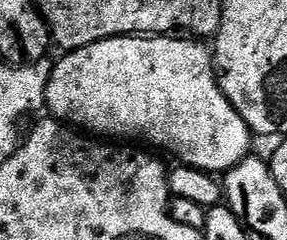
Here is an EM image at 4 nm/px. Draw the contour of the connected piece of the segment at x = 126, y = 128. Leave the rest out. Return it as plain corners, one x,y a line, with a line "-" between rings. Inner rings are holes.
130,35
103,39
91,43
87,47
70,49
62,56
65,58
58,65
54,64
49,70
49,82
45,88
45,109
48,116
70,127
76,127
86,134
100,135
105,139
113,139
109,137
138,137
141,141
150,141
155,148
166,149
171,156
178,157
176,160
182,165
190,165
201,169
204,173
224,175
230,169
234,169
244,157
250,156
249,137
251,138
251,131
239,115
239,111
235,111
233,104
225,98
225,92
221,89
218,74
215,72
214,58
211,56
210,50
208,53
201,45
204,44
200,40
182,39
177,35

